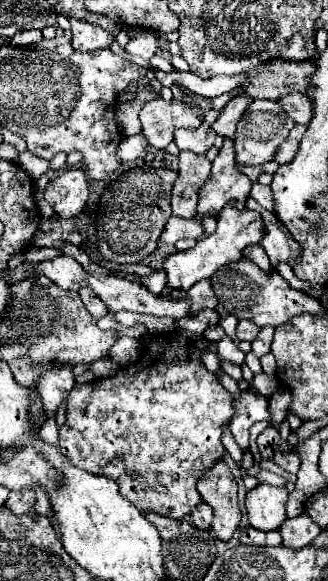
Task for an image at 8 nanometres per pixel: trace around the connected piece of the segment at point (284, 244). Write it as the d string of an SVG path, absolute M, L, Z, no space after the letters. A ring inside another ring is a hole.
M248 196L246 200L246 206L250 210L256 210L260 212L262 220L264 220L264 228L266 228L266 234L260 242L260 246L266 250L266 254L270 256L272 264L274 264L274 270L276 270L276 264L280 260L284 260L287 264L291 264L297 260L296 254L298 254L298 244L294 242L294 238L290 234L286 234L286 228L278 222L278 218L270 212L270 210L264 210L252 196Z

